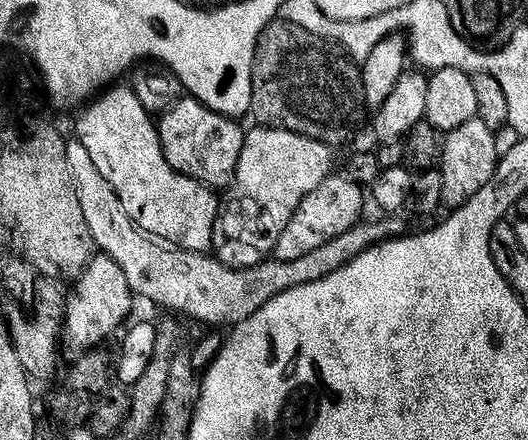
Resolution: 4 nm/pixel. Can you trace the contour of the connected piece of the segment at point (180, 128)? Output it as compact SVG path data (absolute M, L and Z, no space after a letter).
M193 99L176 103L168 112L161 114L157 122L158 134L166 161L177 173L192 177L211 187L219 187L225 181L234 181L234 172L244 151L247 130L241 129L239 122L225 117L208 106Z

